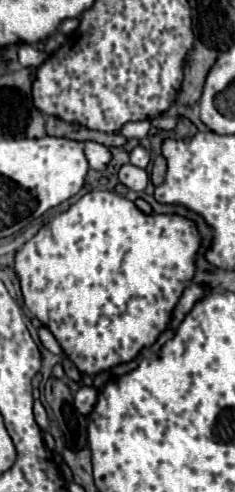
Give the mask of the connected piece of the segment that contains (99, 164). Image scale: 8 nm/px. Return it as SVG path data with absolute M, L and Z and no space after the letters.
M86 142L84 152L86 152L86 158L90 162L90 168L94 168L94 170L104 170L108 166L108 162L112 160L110 150L98 142Z

